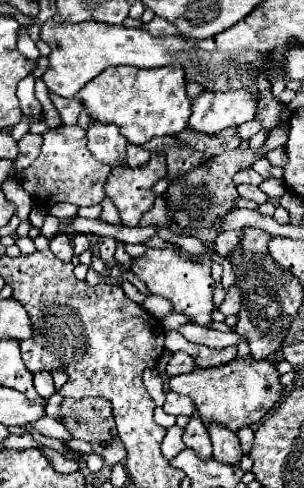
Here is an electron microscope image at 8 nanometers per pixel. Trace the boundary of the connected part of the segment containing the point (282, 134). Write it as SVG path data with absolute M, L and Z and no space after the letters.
M280 123L272 133L268 133L266 143L264 143L266 145L264 153L268 153L270 149L276 149L276 147L284 147L286 139L288 139L288 123Z

